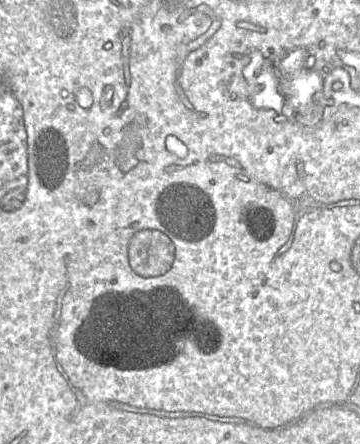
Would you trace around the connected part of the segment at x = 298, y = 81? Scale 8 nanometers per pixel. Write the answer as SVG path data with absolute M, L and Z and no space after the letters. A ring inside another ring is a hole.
M296 48L275 66L285 98L283 114L291 119L293 112L307 106L311 98L322 89L322 79L312 69L311 60L305 48Z

